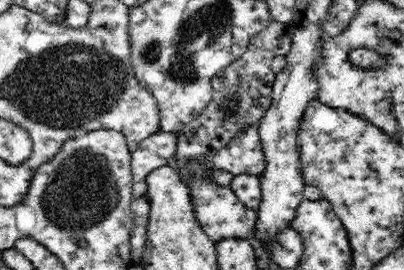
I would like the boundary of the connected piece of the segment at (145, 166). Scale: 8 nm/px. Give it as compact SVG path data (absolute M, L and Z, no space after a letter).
M160 131L145 138L145 141L138 144L137 150L131 152L132 157L130 165L133 175L132 201L139 200L141 196L146 194L145 180L147 175L153 172L156 168L167 165L167 162L176 156L177 146L178 141L175 133L165 133L164 131Z

